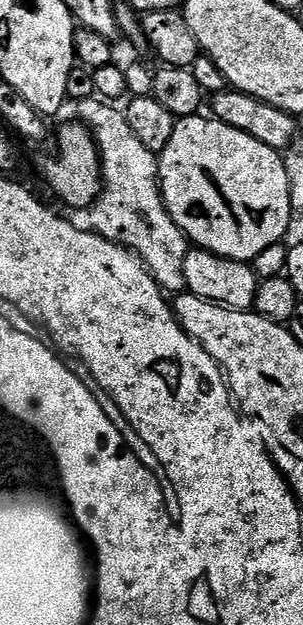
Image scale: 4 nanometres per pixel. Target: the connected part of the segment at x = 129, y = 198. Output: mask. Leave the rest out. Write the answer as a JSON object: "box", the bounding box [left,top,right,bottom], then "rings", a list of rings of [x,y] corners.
{"box":[76,97,191,292],"rings":[[[94,97],[80,100],[76,107],[76,118],[92,131],[97,152],[101,155],[101,192],[88,212],[88,226],[107,241],[118,243],[136,253],[145,262],[145,267],[153,274],[154,281],[161,286],[162,291],[184,292],[183,265],[191,244],[165,207],[158,156],[153,155],[151,149],[139,141],[139,137],[135,137],[120,106]]]}

